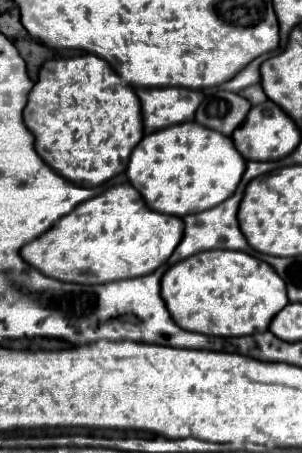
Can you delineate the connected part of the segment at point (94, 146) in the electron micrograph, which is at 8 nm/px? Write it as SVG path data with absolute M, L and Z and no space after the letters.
M90 53L44 62L38 74L38 82L34 84L24 108L24 124L36 138L36 152L40 158L62 178L78 186L100 186L112 176L124 172L132 150L144 138L140 100L136 100L134 88L116 76L108 62Z

